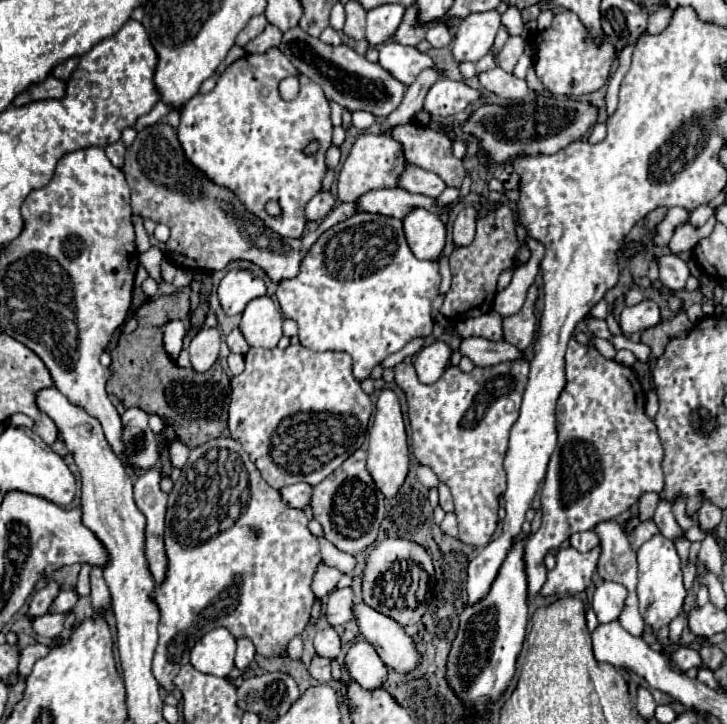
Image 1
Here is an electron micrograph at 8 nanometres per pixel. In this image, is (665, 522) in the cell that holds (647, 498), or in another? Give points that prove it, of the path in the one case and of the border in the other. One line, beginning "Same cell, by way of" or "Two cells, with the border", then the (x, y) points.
Two cells, with the border (653, 520), (654, 513), (656, 512), (660, 500)

